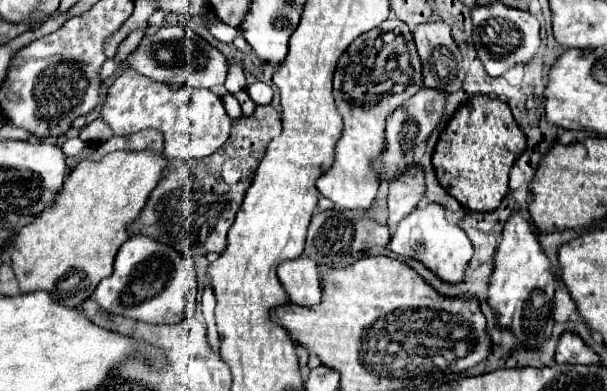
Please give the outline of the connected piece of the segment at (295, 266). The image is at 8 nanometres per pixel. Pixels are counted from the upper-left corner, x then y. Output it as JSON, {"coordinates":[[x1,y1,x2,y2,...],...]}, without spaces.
{"coordinates":[[301,255,293,261,283,261,277,269,277,275,291,303,313,307,321,301,321,279,317,265,311,259]]}

